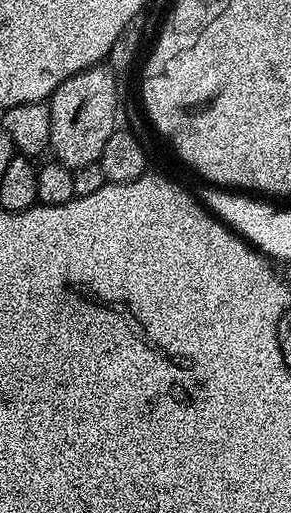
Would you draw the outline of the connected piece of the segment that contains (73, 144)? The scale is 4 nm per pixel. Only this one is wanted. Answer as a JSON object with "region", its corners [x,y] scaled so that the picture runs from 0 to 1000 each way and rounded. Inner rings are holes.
{"region":[[[330,127],[302,138],[271,138],[237,150],[179,181],[168,195],[175,211],[175,285],[172,300],[220,326],[254,329],[309,318],[333,318],[347,306],[347,290],[361,290],[361,275],[402,251],[395,214],[409,209],[409,170],[395,164],[399,140],[368,127]]]}

